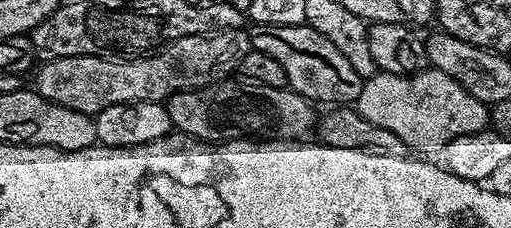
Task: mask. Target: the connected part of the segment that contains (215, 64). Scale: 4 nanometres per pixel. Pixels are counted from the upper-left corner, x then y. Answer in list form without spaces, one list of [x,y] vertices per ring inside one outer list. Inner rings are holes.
[[[245,30],[216,31],[212,35],[180,37],[141,57],[77,55],[47,59],[41,64],[42,68],[39,66],[33,72],[35,75],[32,87],[48,101],[93,117],[99,111],[108,109],[108,105],[136,101],[160,103],[178,91],[208,87],[233,76],[240,61],[250,50],[250,36]]]

